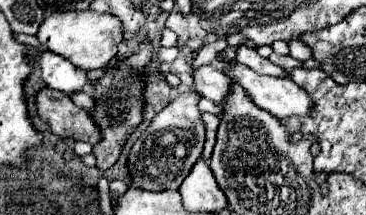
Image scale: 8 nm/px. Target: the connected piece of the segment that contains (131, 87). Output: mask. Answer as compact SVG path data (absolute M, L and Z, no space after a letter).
M148 43L140 45L140 51L128 59L128 63L116 63L112 61L104 71L104 77L96 79L96 89L94 89L94 97L96 97L96 109L92 113L96 125L102 131L102 141L98 145L94 145L94 157L96 157L96 167L106 171L110 169L118 157L120 151L124 147L124 143L128 141L130 133L138 127L138 123L142 121L142 87L144 83L140 81L144 67L148 65L148 61L152 59L152 49Z

